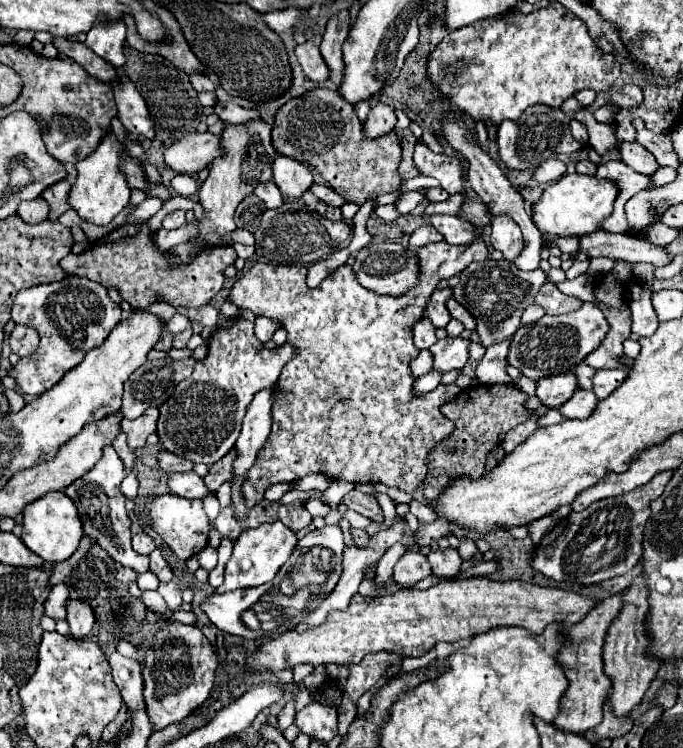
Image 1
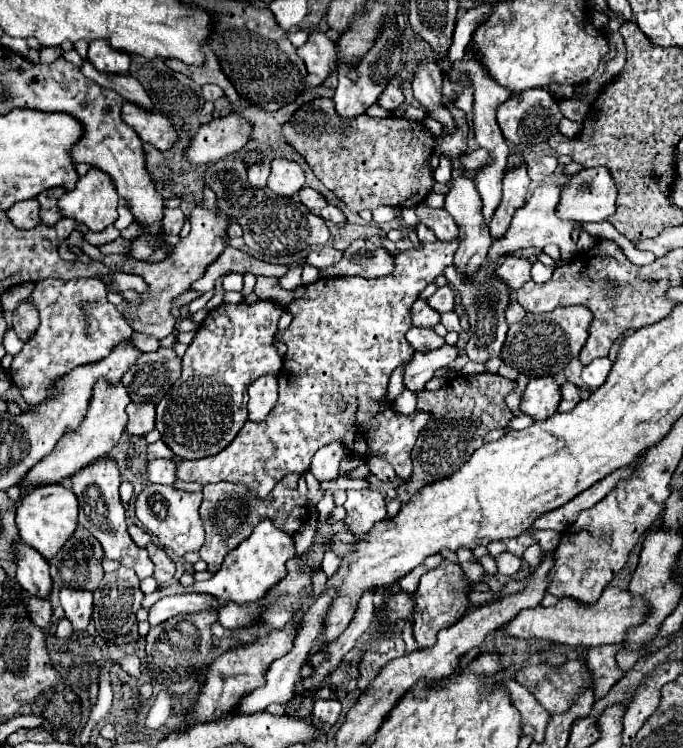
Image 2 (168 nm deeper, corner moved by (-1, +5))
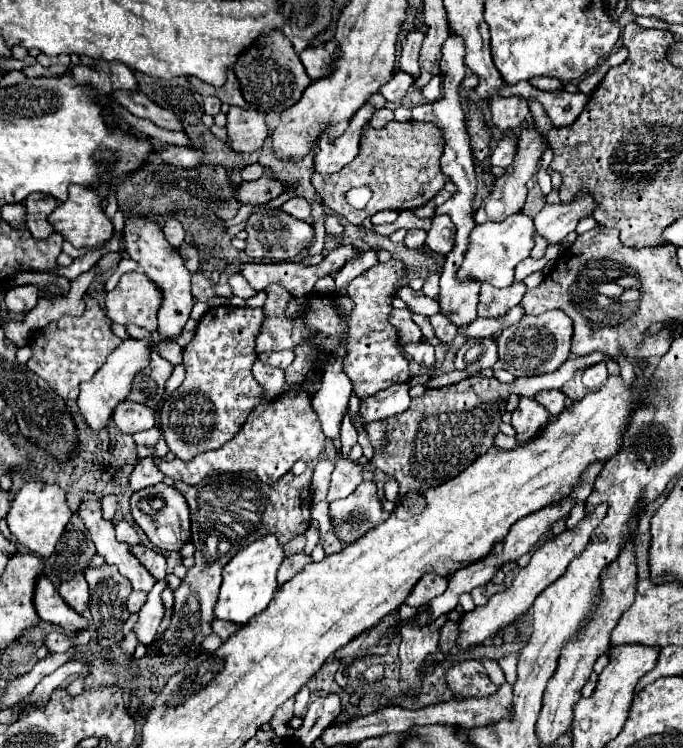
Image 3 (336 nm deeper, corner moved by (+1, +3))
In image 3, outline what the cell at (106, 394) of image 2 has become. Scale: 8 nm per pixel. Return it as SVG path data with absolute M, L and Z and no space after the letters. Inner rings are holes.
M124 340L106 360L106 364L92 376L92 380L84 382L80 386L80 396L78 396L78 410L82 414L82 420L86 422L86 426L94 432L100 434L104 428L108 428L108 420L112 418L114 408L126 400L126 396L130 394L132 388L132 378L136 372L144 370L148 366L148 352L150 352L150 344L146 340Z

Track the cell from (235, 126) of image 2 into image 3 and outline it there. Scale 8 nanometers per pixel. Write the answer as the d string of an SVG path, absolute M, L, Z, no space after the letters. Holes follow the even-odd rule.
M232 106L228 112L226 132L228 132L230 148L244 154L258 152L270 134L262 112L244 110L236 106Z

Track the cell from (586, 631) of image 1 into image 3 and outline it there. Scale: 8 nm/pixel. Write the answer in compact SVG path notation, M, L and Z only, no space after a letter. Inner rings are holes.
M519 653L506 654L506 656L502 656L502 662L498 662L500 668L504 670L504 676L506 676L506 682L508 682L508 684L514 684L517 680L517 663L519 656Z

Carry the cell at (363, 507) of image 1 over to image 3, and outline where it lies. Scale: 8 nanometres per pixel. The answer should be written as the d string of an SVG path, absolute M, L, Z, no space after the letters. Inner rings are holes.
M362 482L348 498L330 502L330 514L334 518L334 534L344 544L352 544L388 518L374 482Z

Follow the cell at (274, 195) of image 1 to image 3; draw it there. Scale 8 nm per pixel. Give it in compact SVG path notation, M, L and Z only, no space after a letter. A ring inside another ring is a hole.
M250 164L246 168L242 168L242 180L258 180L264 174L264 166L262 164Z

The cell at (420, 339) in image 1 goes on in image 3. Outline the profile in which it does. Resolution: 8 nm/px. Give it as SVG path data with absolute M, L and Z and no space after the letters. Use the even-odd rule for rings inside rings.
M416 342L416 344L404 344L404 350L408 354L408 358L422 362L424 366L432 366L434 364L434 346L428 342Z

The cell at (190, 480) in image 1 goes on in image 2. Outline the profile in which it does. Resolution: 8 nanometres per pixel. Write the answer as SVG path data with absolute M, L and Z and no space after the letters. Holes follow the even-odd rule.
M152 460L146 466L148 480L154 484L174 484L176 474L174 474L174 462L172 460Z

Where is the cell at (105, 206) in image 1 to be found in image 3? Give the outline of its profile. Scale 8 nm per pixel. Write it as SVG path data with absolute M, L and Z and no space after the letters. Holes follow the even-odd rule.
M72 186L72 188L68 188L68 192L70 192L68 200L54 208L54 212L48 216L48 222L74 248L100 246L104 240L108 240L114 234L114 226L112 226L110 218L104 214L104 208L102 208L100 192L96 188L88 188L88 186Z

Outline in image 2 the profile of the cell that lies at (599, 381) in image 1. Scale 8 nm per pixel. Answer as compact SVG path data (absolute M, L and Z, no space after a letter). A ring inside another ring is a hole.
M600 358L600 360L590 362L590 364L584 366L584 370L582 370L582 380L584 380L584 384L590 386L592 390L600 388L600 386L604 384L610 368L612 368L612 362L610 362L608 358Z

